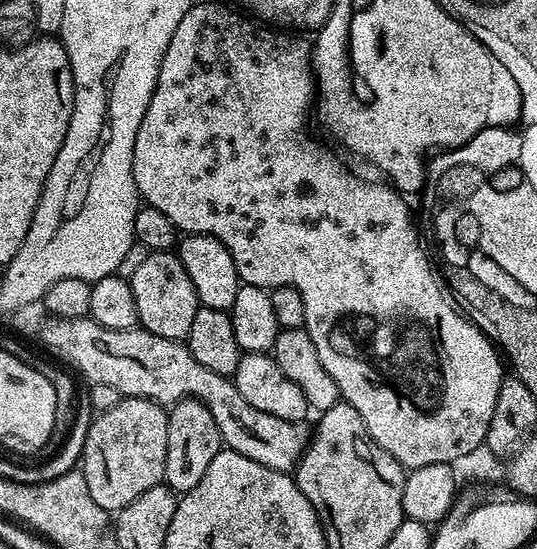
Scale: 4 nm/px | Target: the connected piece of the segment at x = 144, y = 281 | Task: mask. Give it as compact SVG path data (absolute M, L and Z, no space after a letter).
M173 250L150 251L134 267L134 272L128 275L132 285L132 297L136 297L136 313L138 321L145 331L156 333L156 337L165 339L185 340L192 329L192 317L196 317L199 309L199 301L196 297L196 289L192 289L192 281L188 273L184 273L184 265L179 261Z

